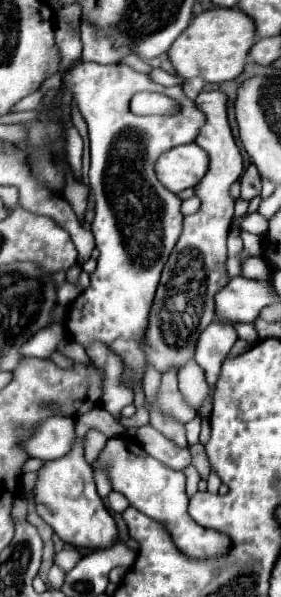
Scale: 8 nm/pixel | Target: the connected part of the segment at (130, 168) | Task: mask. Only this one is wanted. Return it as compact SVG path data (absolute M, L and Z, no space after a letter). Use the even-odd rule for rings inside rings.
M83 62L65 76L79 110L89 128L91 168L89 186L95 200L95 220L91 232L97 242L99 260L91 274L91 284L67 308L67 336L87 348L93 342L105 344L123 362L121 384L135 388L143 380L149 366L143 350L143 336L149 324L149 310L163 266L181 236L183 214L181 200L157 182L153 164L159 154L173 146L195 140L205 116L195 108L193 100L183 94L181 86L165 88L127 64L95 64ZM147 90L169 96L179 104L179 112L171 116L137 116L129 110L133 94ZM129 370L135 370L127 376Z

